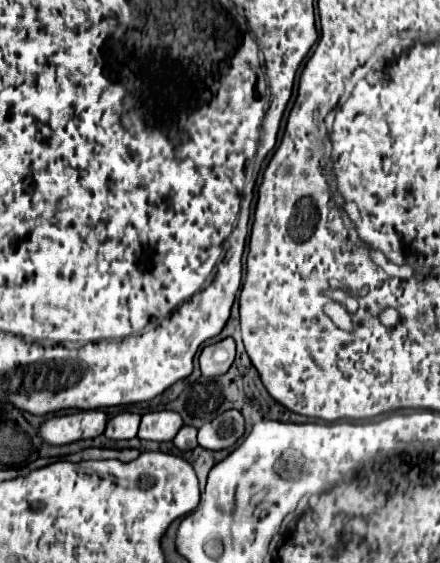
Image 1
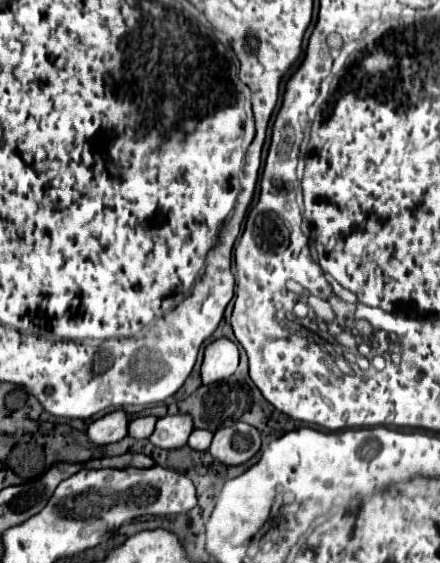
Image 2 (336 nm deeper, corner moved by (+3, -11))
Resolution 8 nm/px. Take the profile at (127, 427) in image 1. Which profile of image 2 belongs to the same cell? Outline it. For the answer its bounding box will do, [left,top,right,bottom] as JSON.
[128,417,156,439]

